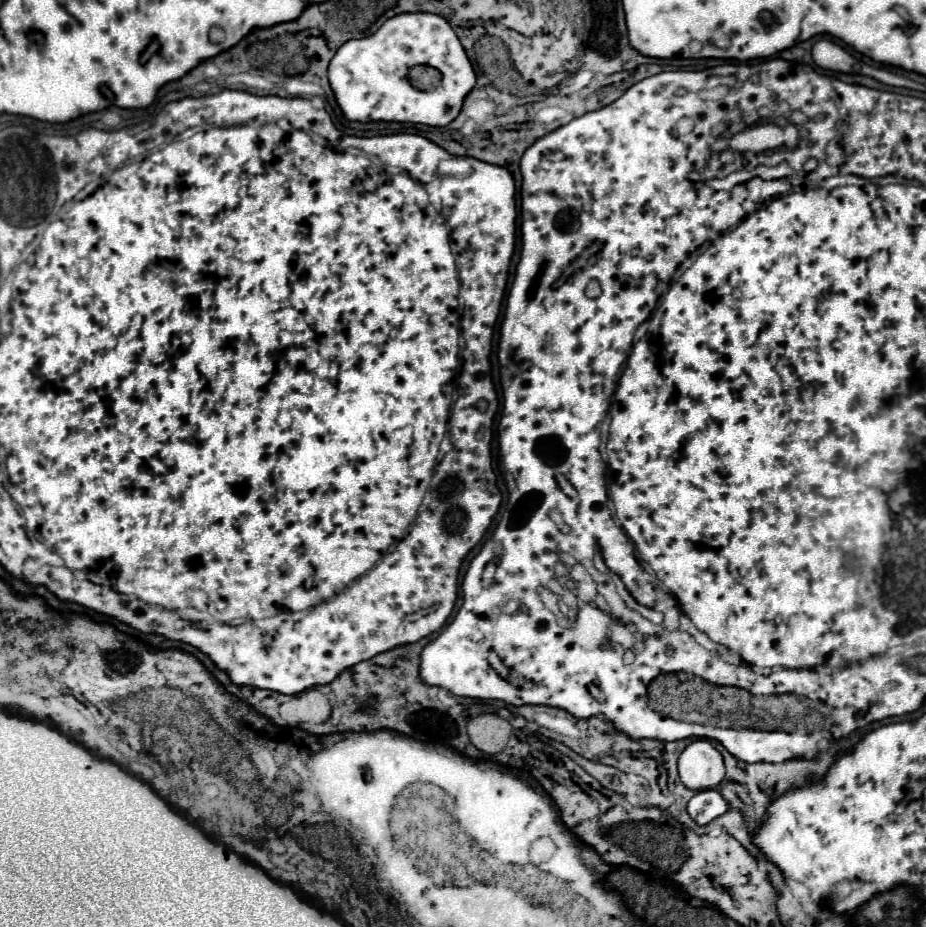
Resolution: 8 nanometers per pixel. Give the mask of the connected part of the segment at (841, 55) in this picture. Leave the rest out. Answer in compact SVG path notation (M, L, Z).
M819 40L813 46L813 60L823 70L845 72L845 74L853 72L855 62L857 62L849 52L845 52L841 46L837 46L831 40Z

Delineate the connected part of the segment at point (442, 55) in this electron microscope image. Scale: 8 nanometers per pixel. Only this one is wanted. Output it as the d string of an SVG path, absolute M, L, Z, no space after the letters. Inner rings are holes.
M417 12L393 16L375 34L345 42L329 64L329 82L347 120L447 126L457 118L465 96L475 86L475 72L447 20ZM417 64L437 68L443 74L441 88L431 92L411 88L407 72Z

